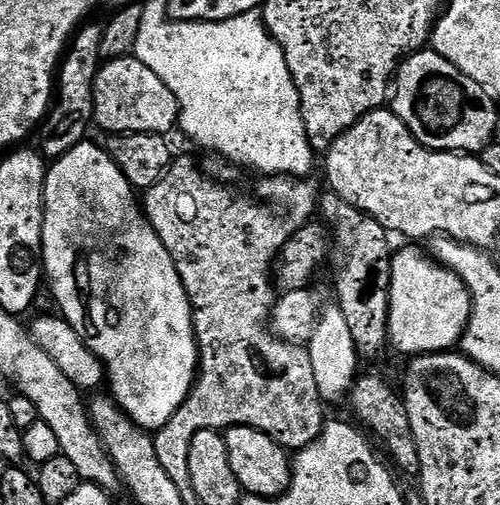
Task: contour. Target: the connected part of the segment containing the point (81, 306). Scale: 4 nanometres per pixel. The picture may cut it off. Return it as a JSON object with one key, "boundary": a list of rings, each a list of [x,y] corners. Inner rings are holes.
{"boundary":[[[93,141],[81,142],[76,148],[72,148],[62,158],[57,159],[46,171],[46,201],[42,211],[42,264],[44,267],[44,278],[48,283],[48,290],[54,293],[58,301],[61,317],[74,320],[74,317],[83,318],[90,325],[94,336],[89,337],[90,350],[101,360],[106,368],[109,393],[115,402],[125,410],[126,414],[143,430],[157,432],[161,430],[168,420],[172,420],[174,413],[184,404],[184,400],[190,395],[190,389],[194,386],[194,380],[198,377],[200,369],[200,351],[198,348],[198,337],[194,335],[194,311],[190,308],[190,298],[186,295],[184,284],[180,280],[180,272],[160,236],[150,227],[146,219],[143,207],[134,197],[136,191],[124,176],[121,168],[110,159],[109,154],[101,145],[93,146]],[[91,282],[90,298],[82,302],[82,286]]]}

